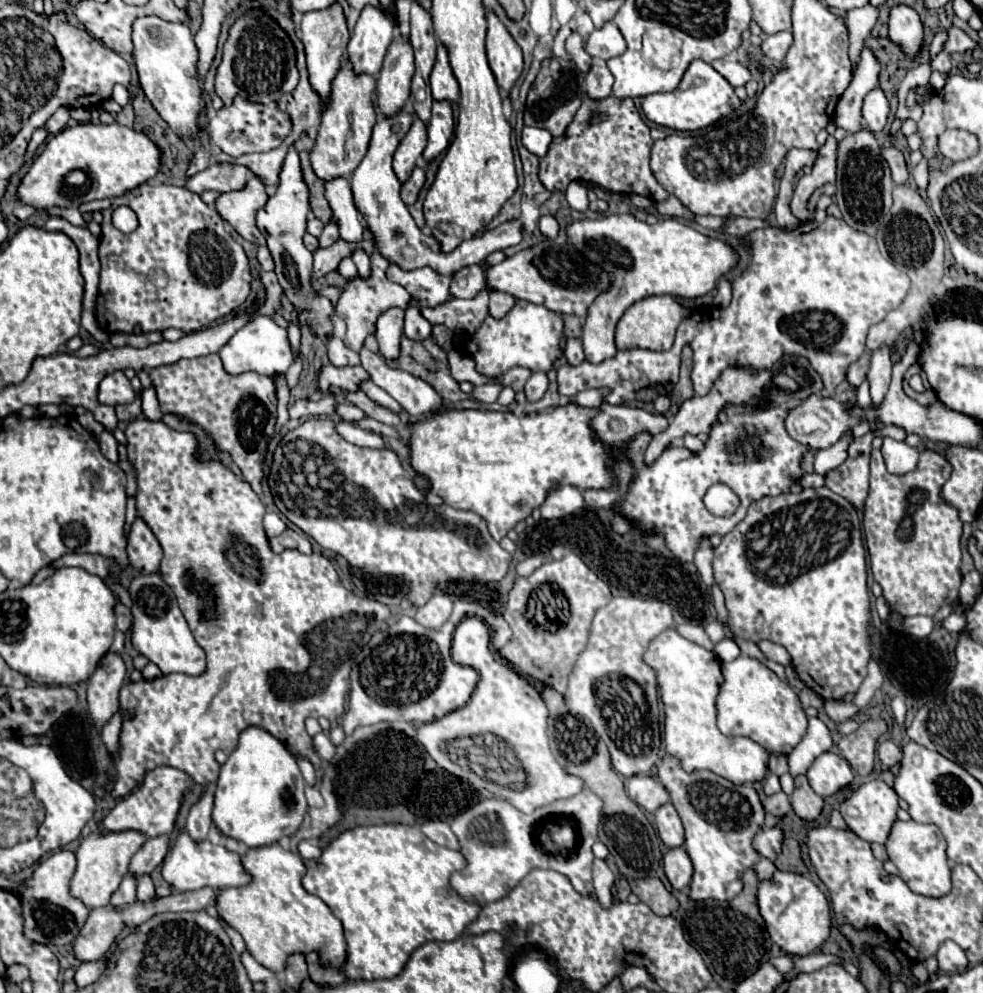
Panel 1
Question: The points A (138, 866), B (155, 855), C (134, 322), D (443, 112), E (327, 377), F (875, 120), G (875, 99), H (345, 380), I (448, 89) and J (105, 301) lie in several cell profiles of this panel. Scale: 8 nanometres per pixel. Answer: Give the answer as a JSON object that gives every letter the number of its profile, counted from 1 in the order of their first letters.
{"A":1,"B":1,"C":2,"D":3,"E":4,"F":5,"G":5,"H":4,"I":6,"J":2}

